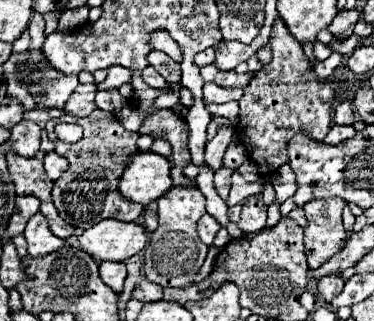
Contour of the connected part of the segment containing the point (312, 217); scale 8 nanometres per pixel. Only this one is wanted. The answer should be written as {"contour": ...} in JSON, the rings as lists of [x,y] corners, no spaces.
{"contour":[[[332,198],[332,200],[310,200],[304,206],[306,212],[306,228],[304,228],[304,250],[306,250],[306,262],[308,268],[314,270],[320,264],[324,264],[328,258],[332,258],[334,254],[338,254],[342,250],[342,246],[346,244],[346,230],[342,226],[342,210],[344,210],[346,202],[342,198]]]}

